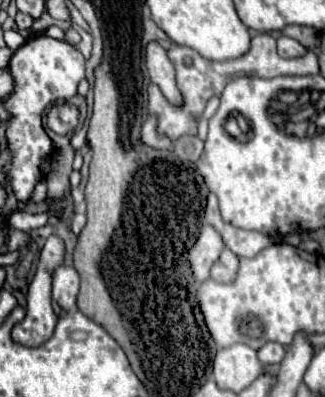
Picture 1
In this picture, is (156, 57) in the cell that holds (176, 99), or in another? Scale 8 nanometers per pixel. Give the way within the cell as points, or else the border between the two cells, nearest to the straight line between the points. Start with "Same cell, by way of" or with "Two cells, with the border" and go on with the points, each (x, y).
Same cell, by way of (160, 78)

